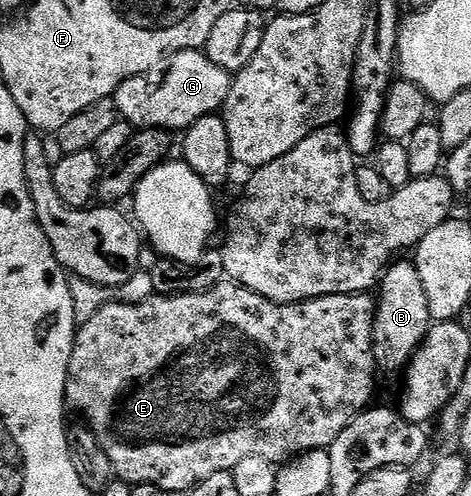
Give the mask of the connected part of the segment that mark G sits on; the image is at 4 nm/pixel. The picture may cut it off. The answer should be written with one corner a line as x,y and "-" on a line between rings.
201,50
174,54
168,66
169,71
158,86
149,87
150,79
145,76
128,78
113,95
118,115
134,128
184,132
195,120
218,113
224,107
229,89
233,87
234,75
230,71
219,68
219,64
211,64

